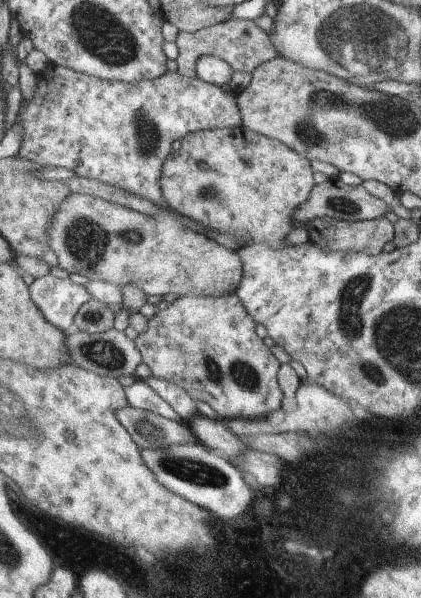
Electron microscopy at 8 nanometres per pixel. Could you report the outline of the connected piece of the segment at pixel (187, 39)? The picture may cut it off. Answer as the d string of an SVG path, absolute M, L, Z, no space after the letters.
M230 20L193 33L181 31L176 44L179 54L172 65L174 69L188 77L200 77L198 76L199 60L208 55L223 58L233 66L234 70L248 71L248 74L252 75L260 66L264 66L264 63L272 62L279 56L271 35L254 21Z

